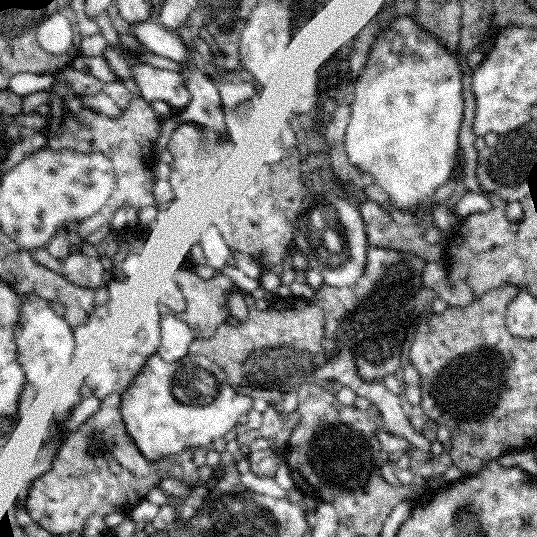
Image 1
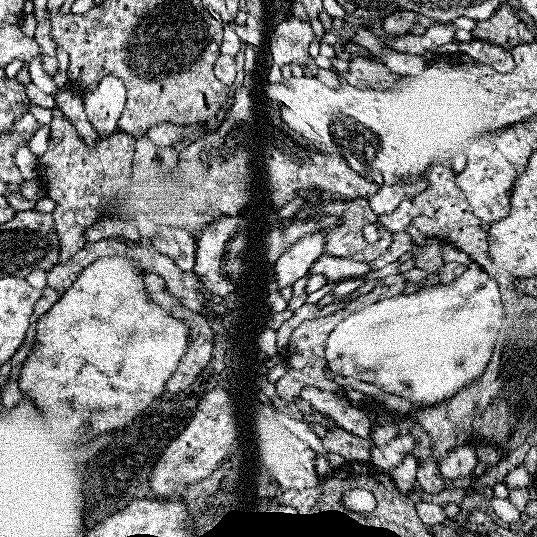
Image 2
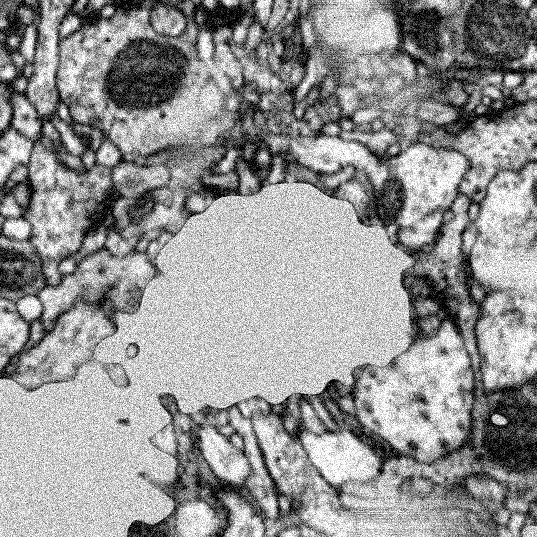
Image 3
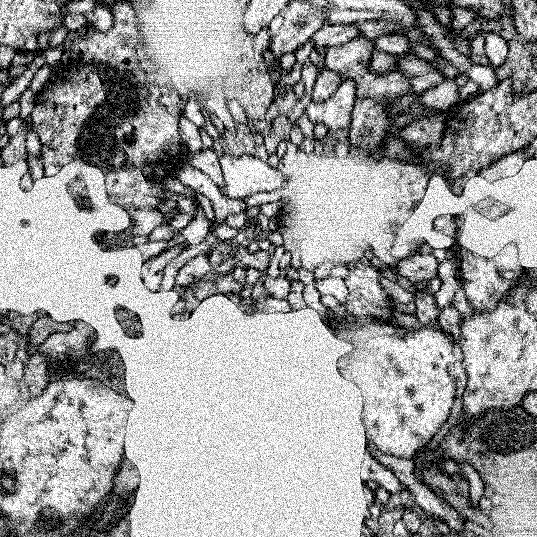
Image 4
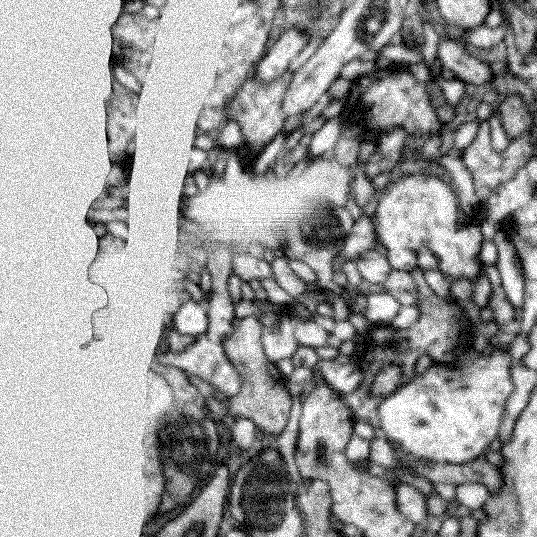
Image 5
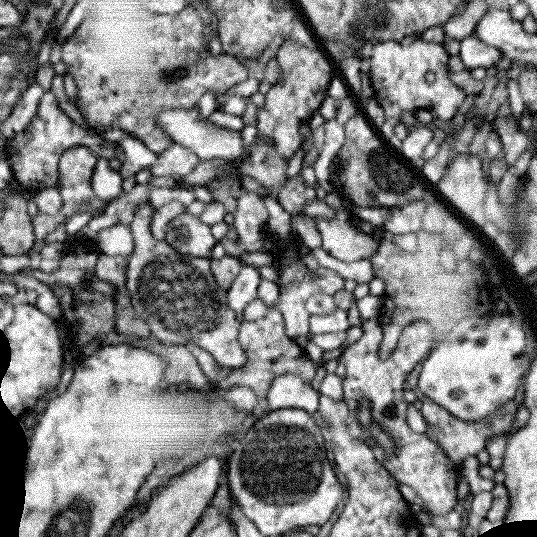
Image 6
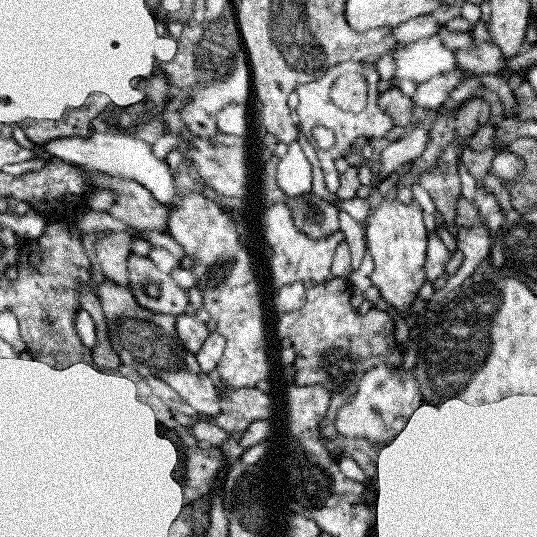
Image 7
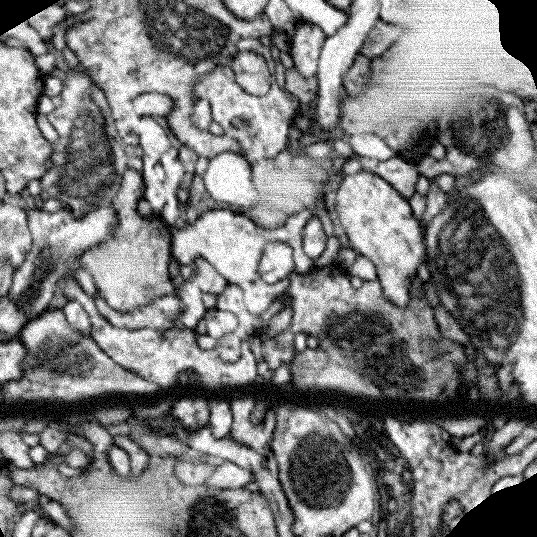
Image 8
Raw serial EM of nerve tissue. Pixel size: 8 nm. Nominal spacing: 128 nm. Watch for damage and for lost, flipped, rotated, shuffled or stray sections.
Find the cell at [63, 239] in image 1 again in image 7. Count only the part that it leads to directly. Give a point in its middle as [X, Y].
[437, 256]

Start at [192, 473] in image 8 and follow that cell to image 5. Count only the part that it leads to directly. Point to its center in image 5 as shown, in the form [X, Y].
[263, 394]

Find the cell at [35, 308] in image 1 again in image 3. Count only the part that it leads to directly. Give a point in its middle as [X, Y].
[521, 202]

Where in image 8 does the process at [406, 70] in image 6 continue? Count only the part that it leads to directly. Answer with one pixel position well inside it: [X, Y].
[268, 121]

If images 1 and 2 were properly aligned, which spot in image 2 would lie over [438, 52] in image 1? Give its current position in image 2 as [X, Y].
[52, 376]

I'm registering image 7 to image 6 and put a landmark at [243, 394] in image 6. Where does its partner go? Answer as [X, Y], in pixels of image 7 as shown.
[228, 439]

